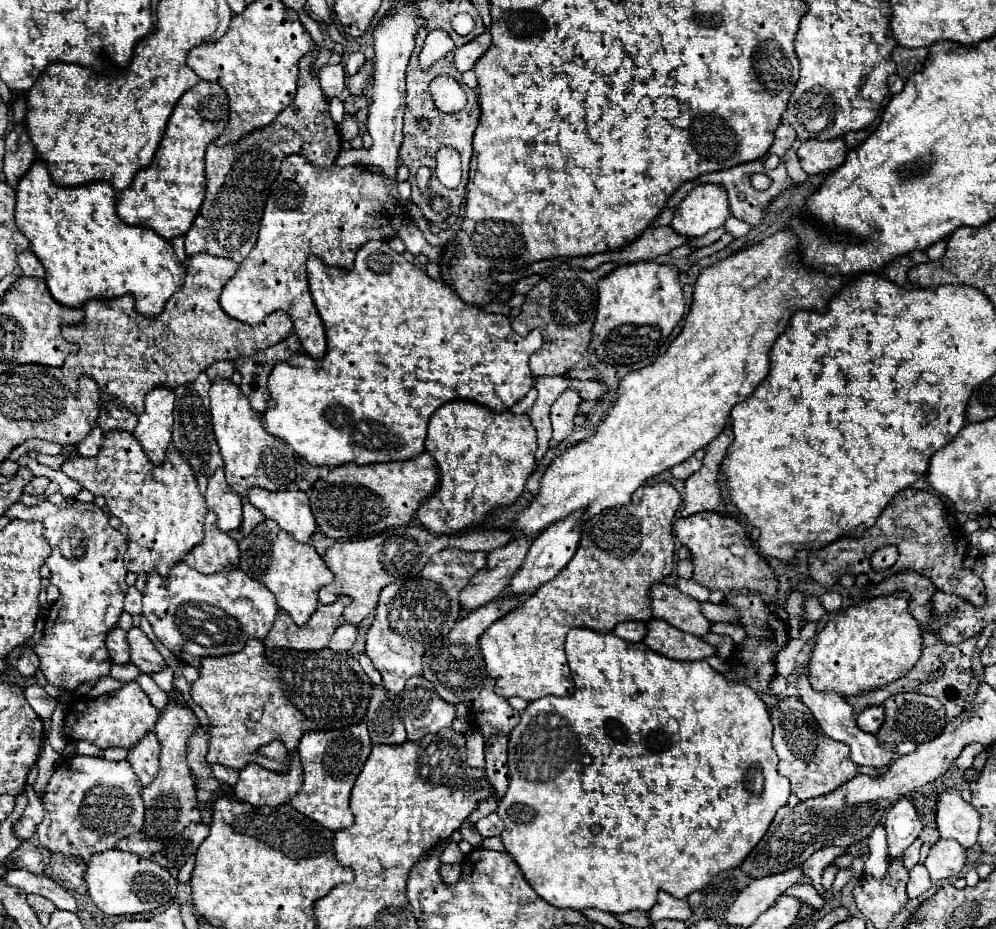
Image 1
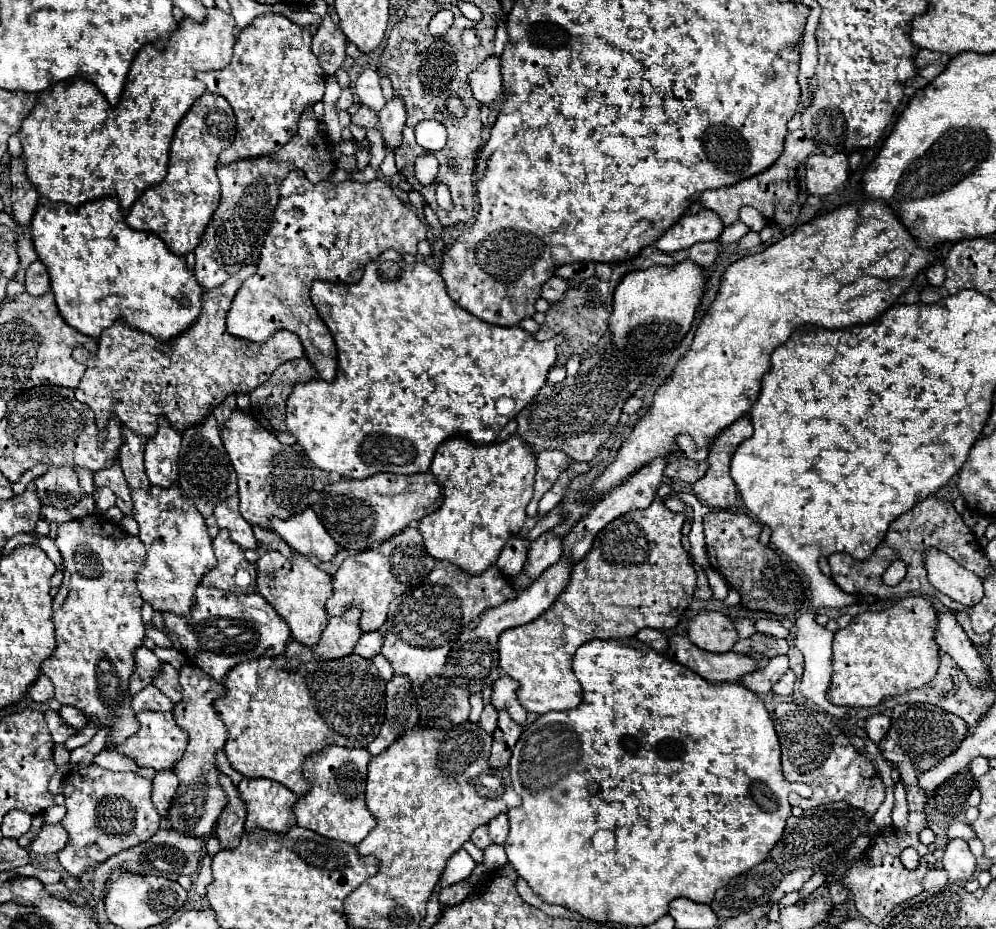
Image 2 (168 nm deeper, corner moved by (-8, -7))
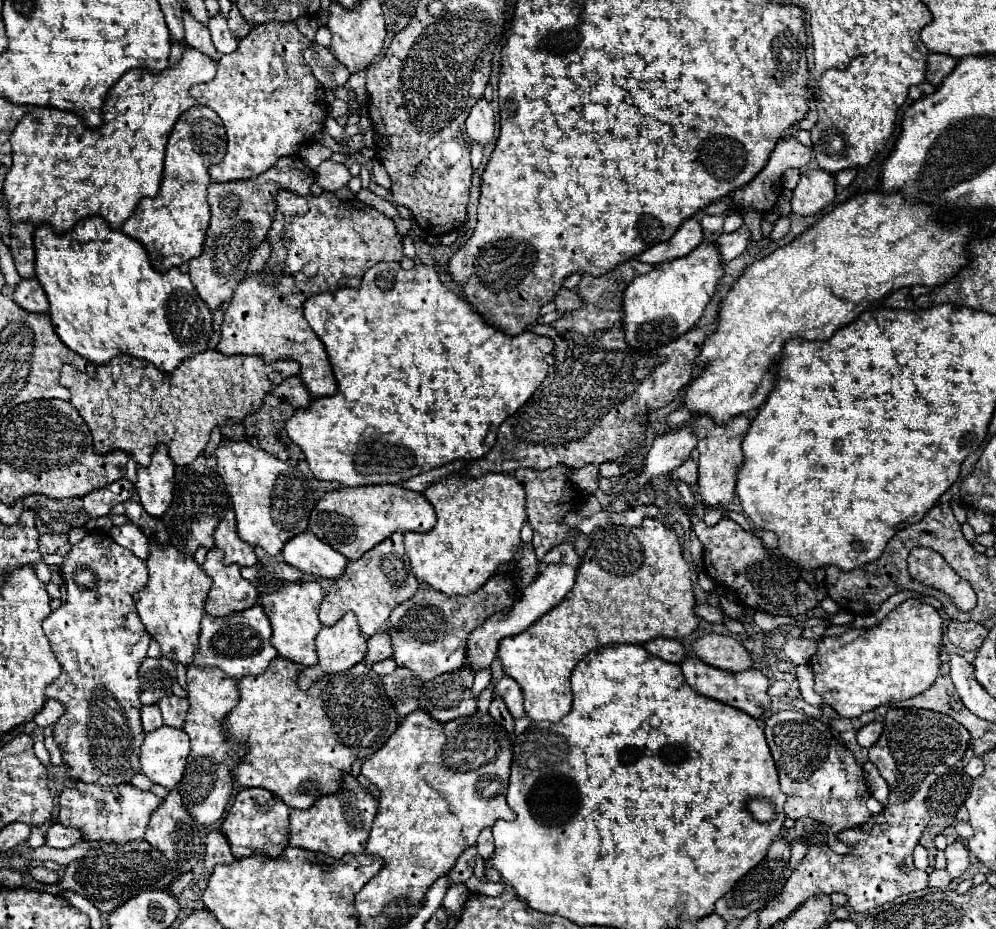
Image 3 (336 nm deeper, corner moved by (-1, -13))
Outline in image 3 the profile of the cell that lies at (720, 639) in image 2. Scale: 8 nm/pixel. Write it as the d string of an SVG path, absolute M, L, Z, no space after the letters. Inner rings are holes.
M720 634L702 636L692 644L692 650L706 664L726 672L736 674L754 666L750 652L746 652L746 648L732 636L720 636Z

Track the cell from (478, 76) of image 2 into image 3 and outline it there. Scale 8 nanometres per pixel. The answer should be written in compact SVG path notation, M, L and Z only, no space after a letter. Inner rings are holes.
M484 98L478 100L472 108L466 120L466 134L472 140L472 144L480 146L486 146L494 138L494 112Z

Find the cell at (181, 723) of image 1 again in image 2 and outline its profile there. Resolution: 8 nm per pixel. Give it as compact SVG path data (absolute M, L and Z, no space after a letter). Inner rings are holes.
M185 664L181 670L181 688L183 688L183 700L181 706L175 706L174 718L177 724L189 734L189 744L181 760L173 764L173 772L179 778L177 794L171 802L171 808L167 810L165 822L171 830L177 830L185 836L207 836L213 832L213 826L227 802L225 792L219 786L217 780L217 766L215 766L215 752L223 748L227 732L223 720L213 710L213 700L219 698L225 688L209 678L201 668L195 664Z

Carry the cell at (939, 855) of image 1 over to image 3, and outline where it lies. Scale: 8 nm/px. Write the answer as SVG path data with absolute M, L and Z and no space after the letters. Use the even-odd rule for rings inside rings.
M956 840L956 842L948 844L948 848L944 850L944 854L946 854L946 860L948 860L948 868L946 868L948 874L952 878L960 878L966 872L966 868L970 866L968 848L960 840Z

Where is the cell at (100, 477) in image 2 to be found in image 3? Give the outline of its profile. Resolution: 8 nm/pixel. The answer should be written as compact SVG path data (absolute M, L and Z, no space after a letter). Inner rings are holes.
M130 522L130 524L124 524L120 528L112 528L110 536L114 538L116 544L126 546L136 556L140 556L140 560L146 560L146 556L148 556L148 538L144 536L144 532L136 524Z

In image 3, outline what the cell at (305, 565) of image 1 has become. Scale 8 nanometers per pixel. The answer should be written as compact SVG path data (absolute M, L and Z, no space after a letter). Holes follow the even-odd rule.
M316 582L306 584L286 584L282 590L274 594L262 596L262 606L272 622L272 646L278 650L282 658L288 658L302 666L314 666L318 664L316 644L314 638L320 632L322 624L318 620L318 608L322 604L322 588Z

